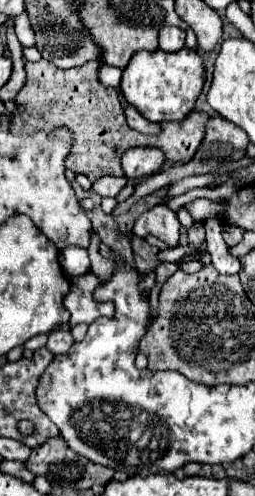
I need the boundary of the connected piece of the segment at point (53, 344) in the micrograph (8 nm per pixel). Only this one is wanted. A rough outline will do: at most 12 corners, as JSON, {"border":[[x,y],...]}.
{"border":[[54,331],[46,347],[54,353],[66,353],[74,339],[70,333]]}

